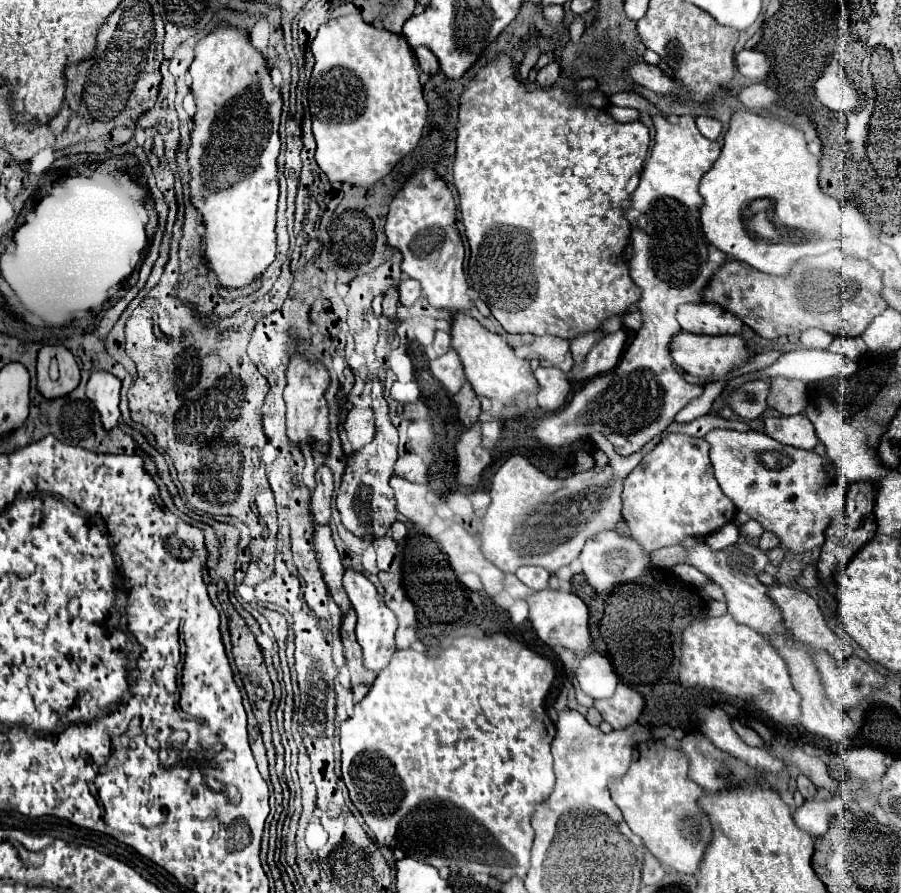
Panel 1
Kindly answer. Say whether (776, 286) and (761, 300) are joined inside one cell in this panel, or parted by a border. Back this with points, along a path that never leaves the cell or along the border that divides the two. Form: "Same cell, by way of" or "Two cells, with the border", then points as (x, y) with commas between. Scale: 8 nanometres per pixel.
Same cell, by way of (768, 293)

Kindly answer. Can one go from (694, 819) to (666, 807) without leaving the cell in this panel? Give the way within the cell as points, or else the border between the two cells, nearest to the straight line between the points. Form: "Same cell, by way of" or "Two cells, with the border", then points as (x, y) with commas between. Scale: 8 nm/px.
Same cell, by way of (682, 812)

